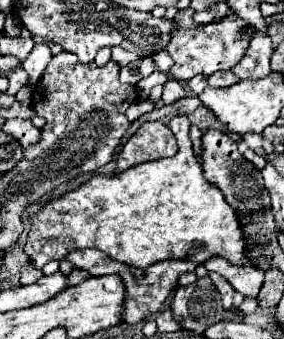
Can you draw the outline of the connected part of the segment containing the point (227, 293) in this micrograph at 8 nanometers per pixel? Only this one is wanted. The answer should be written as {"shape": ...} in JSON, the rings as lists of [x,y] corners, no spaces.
{"shape":[[[210,273],[208,277],[210,277],[212,283],[216,285],[216,289],[220,291],[224,309],[230,309],[230,307],[232,307],[232,297],[234,297],[234,289],[232,289],[232,285],[230,285],[226,279],[222,279],[222,275],[218,275],[218,273]]]}

